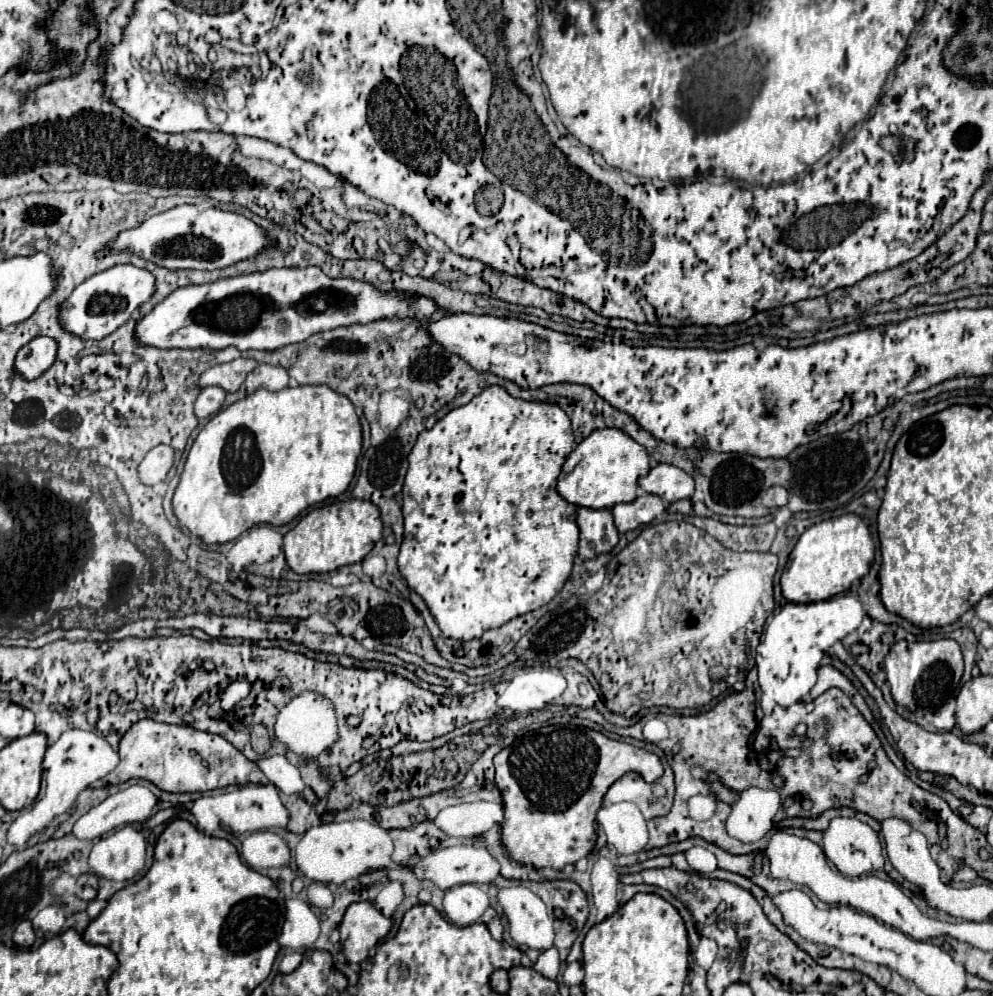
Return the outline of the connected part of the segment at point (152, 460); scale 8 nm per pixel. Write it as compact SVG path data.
M158 444L146 454L142 464L138 466L140 480L144 484L148 484L148 486L154 486L154 484L162 482L168 476L172 464L174 464L174 450L172 450L172 446Z

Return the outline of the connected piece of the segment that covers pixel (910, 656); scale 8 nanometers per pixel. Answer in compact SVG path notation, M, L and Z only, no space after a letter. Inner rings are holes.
M944 638L944 640L932 640L932 642L906 642L900 640L896 642L886 660L884 660L884 670L888 684L892 688L892 696L896 704L916 710L916 708L936 708L944 700L954 698L958 692L958 684L962 678L964 670L964 660L960 646L956 640Z

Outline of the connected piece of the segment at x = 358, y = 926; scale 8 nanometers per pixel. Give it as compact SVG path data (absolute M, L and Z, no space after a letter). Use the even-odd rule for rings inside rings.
M370 900L350 904L340 922L340 946L348 962L366 960L368 952L386 938L390 928L392 920L374 908Z

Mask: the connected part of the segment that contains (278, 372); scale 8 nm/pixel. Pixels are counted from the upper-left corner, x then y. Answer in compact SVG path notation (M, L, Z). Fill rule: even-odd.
M258 364L256 370L252 370L244 382L248 392L254 392L258 388L266 390L282 390L288 386L288 372L282 366L272 364Z

